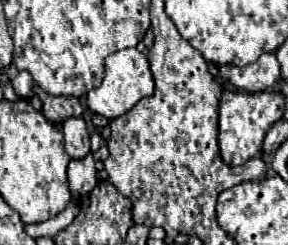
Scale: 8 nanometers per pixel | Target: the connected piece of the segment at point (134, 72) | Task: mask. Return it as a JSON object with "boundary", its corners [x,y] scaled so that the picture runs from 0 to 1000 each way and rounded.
{"boundary":[[[441,196],[441,204],[413,204],[399,220],[385,220],[365,245],[365,318],[351,335],[351,351],[309,367],[309,408],[302,433],[323,465],[351,465],[378,490],[441,465],[490,400],[517,400],[531,392],[538,367],[538,335],[517,286],[517,245],[503,220],[490,220],[476,196]]]}

